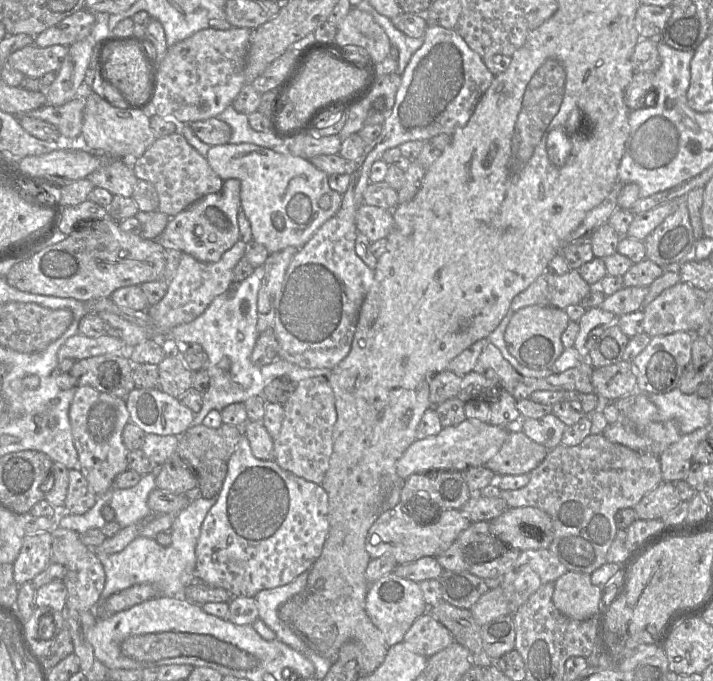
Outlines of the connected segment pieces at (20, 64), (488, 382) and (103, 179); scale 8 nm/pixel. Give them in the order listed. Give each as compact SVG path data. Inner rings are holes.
M35 44L28 45L13 52L7 59L7 65L22 72L25 77L41 78L48 72L58 71L68 47L52 45L41 48Z
M473 370L463 377L456 398L464 403L470 400L483 400L490 404L497 401L503 391L498 381L489 379Z
M104 157L104 164L87 177L95 187L108 190L113 195L132 197L138 182L131 163L121 158Z

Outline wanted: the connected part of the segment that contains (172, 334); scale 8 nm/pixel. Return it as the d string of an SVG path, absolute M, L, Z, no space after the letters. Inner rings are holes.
M264 267L255 268L245 280L233 282L229 289L216 297L195 320L176 326L169 332L169 338L182 346L200 344L208 355L206 369L210 377L209 389L203 394L202 408L195 414L192 425L202 424L211 410L221 411L232 403L244 403L253 396L262 396L266 382L275 378L287 377L299 382L315 376L328 379L331 373L328 368L303 368L280 357L262 367L252 363L251 355L259 335L257 302L263 276Z

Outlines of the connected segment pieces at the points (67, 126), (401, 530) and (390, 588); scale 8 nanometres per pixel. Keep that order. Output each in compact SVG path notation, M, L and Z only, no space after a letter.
M76 96L63 105L52 106L46 104L16 117L20 119L23 116L28 116L49 122L57 127L62 136L75 139L81 135L85 103L86 96Z
M399 505L392 509L384 510L370 527L365 548L371 559L382 555L392 555L397 564L413 562L425 556L436 557L447 550L462 531L467 529L472 522L458 509L445 509L432 523L420 524L415 522Z
M394 572L371 583L366 596L366 613L382 632L387 647L403 642L414 621L429 611L423 599L419 583L397 576Z

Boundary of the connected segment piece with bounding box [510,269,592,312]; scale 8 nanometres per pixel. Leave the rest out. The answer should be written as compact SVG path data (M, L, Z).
M570 269L563 275L544 272L513 298L510 309L516 312L532 305L565 309L569 305L580 304L591 288L577 270Z

